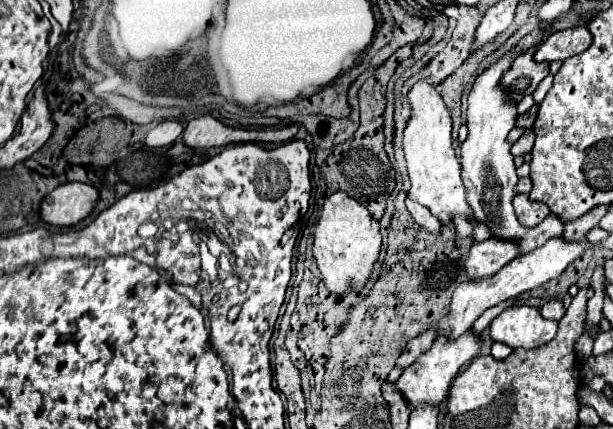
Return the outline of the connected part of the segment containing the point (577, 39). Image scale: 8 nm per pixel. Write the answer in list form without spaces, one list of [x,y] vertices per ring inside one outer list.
[[[586,26],[560,30],[540,44],[540,48],[534,54],[534,60],[536,62],[566,60],[570,56],[582,54],[584,50],[588,50],[590,42],[592,42],[592,34],[586,30]]]

